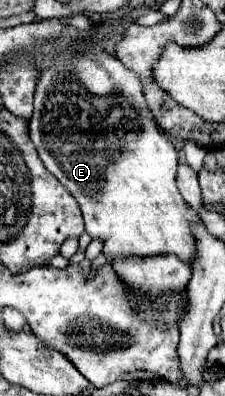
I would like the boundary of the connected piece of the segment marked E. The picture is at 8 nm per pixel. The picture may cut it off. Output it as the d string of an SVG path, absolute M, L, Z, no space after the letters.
M90 47L88 53L62 55L60 63L38 77L34 115L28 123L28 131L46 169L78 201L86 233L92 239L104 241L102 253L108 263L114 263L116 257L152 255L176 255L184 263L194 263L196 237L192 235L192 225L202 223L202 219L176 187L178 149L152 117L142 95L140 77L126 69L116 57L100 47Z

